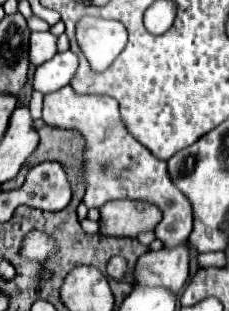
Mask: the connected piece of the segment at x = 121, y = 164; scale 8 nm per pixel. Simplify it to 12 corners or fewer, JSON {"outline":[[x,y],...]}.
{"outline":[[65,86],[45,96],[49,126],[83,134],[83,204],[145,200],[155,238],[187,240],[189,200],[165,162],[123,128],[115,98]]}

